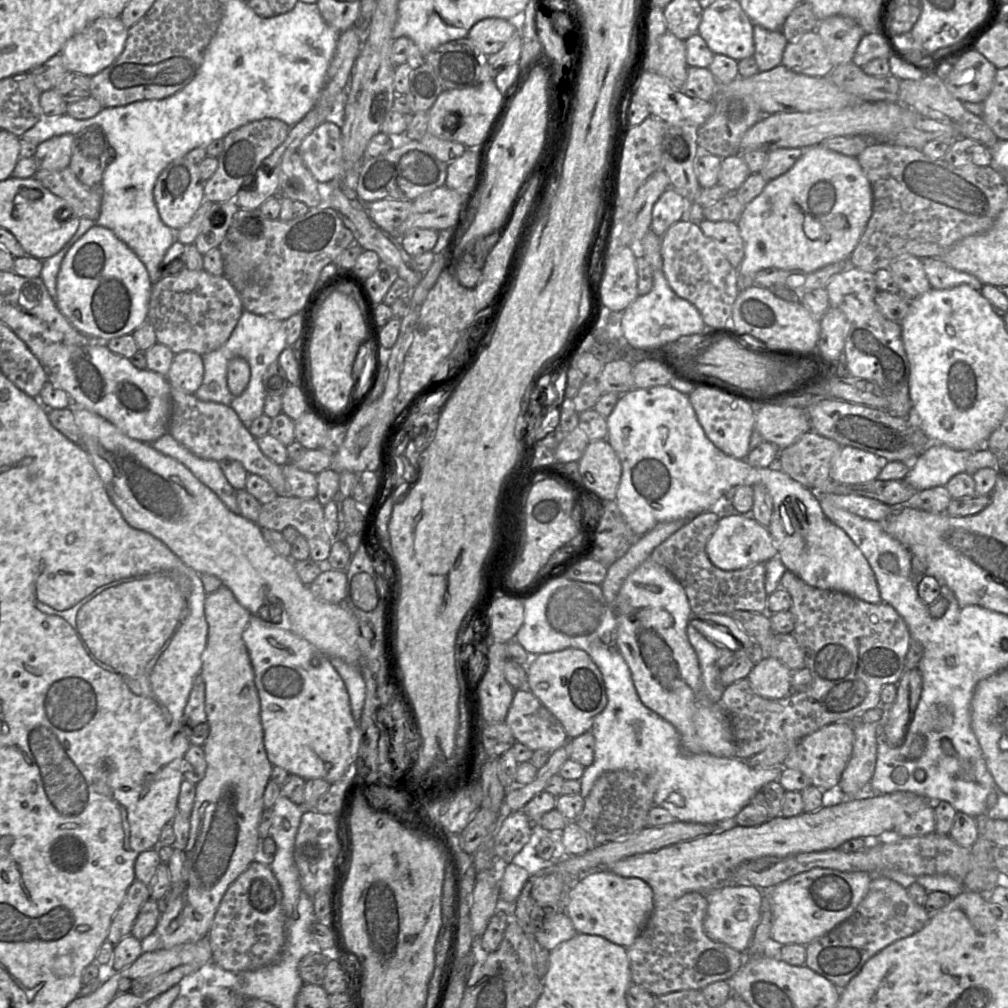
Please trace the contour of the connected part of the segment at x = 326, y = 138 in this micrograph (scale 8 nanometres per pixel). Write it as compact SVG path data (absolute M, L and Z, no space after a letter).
M324 121L301 143L298 152L312 175L327 185L344 174L341 130L337 123Z

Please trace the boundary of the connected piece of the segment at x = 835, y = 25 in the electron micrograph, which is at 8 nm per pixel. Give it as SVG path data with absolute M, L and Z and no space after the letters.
M840 15L820 21L816 31L834 66L851 62L858 44L865 35L856 20Z

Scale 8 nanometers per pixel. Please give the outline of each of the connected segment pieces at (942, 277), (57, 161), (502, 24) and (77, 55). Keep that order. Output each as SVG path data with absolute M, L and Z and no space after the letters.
M920 258L929 283L935 289L949 289L967 284L981 291L983 283L974 275L959 271L945 263L941 258Z
M74 135L52 137L39 145L33 156L38 170L59 171L69 167L73 152Z
M485 18L475 23L467 37L485 55L497 53L517 32L517 22L502 18Z
M119 17L98 18L84 31L71 37L59 54L63 56L68 72L92 77L110 66L119 57L124 50L127 36L128 29Z

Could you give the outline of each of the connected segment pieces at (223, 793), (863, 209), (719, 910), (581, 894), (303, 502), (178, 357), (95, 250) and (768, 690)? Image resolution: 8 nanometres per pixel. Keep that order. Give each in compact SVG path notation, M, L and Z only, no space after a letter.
M222 584L217 591L206 595L205 616L208 638L199 673L205 681L205 711L210 727L209 735L202 746L207 766L204 777L196 784L196 795L190 814L190 834L184 849L183 880L171 886L159 900L160 917L153 934L158 936L164 949L208 937L225 892L249 865L255 862L260 843L258 826L264 811L263 795L273 768L264 747L260 698L255 685L254 670L242 637L251 613L239 603L231 589Z
M815 145L803 149L802 156L794 166L785 174L767 183L762 193L752 200L745 208L737 220L740 235L744 242L744 258L738 268L738 288L739 292L754 285L755 275L765 269L801 270L804 272L814 272L829 264L842 260L849 260L855 250L862 234L864 233L868 221L872 215L873 192L871 184L863 172L856 157L846 156L832 151L822 145Z
M727 884L705 896L708 900L708 908L703 927L707 936L739 952L747 952L761 918L762 890L752 885Z
M597 869L576 880L569 894L566 913L577 933L602 936L628 948L645 929L653 910L653 891L644 880L623 877L609 869Z
M277 496L273 501L261 505L256 524L260 528L268 528L278 532L281 532L287 526L296 528L300 535L308 541L310 558L319 563L326 563L334 540L328 534L323 507L316 498Z
M192 351L174 355L167 376L171 388L194 394L201 386L204 376L202 356Z
M91 227L68 251L57 277L56 304L60 312L82 334L106 344L111 339L132 334L148 320L152 283L145 265L110 229Z
M763 657L755 662L747 679L760 696L780 699L792 692L792 672L778 659Z

